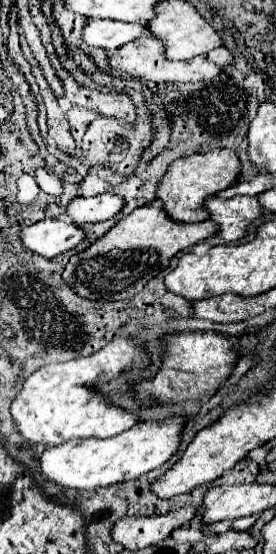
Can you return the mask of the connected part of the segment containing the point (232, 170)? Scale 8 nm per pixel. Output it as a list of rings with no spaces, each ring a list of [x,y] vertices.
[[[217,149],[203,155],[191,155],[175,159],[175,163],[167,167],[163,181],[157,183],[155,195],[157,201],[163,203],[163,209],[169,215],[169,219],[181,223],[197,223],[209,217],[209,213],[203,209],[203,199],[231,187],[237,181],[237,175],[239,175],[239,159],[231,149]]]

